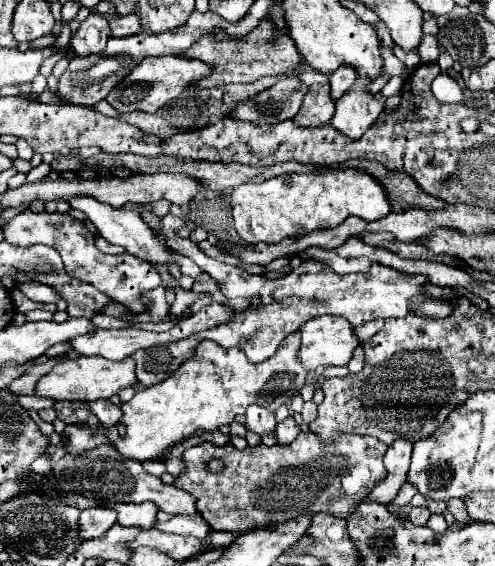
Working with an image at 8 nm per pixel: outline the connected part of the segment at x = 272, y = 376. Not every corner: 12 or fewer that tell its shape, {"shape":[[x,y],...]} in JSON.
{"shape":[[299,333],[263,363],[213,341],[121,403],[117,427],[67,425],[59,447],[147,461],[251,403],[307,383]]}

